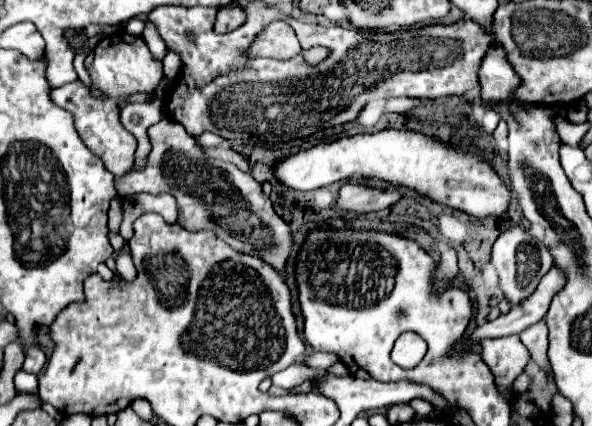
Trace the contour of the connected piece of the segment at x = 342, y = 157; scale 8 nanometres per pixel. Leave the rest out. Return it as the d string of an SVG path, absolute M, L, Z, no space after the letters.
M383 130L377 134L339 138L329 144L319 144L289 158L283 158L275 166L275 176L295 190L315 190L339 180L375 176L391 182L393 186L407 186L419 194L447 204L455 210L467 212L475 218L503 216L509 208L511 190L507 190L491 164L481 156L465 154L445 146L435 138L411 130Z

